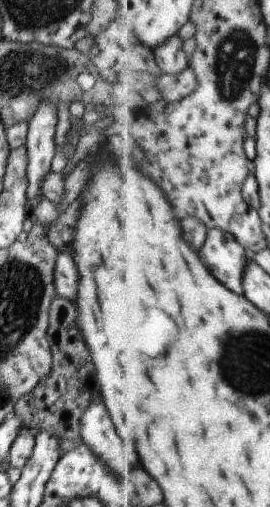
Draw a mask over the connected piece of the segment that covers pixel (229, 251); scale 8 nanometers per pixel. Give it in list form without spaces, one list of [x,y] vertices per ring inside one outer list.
[[[221,228],[212,229],[201,255],[229,289],[239,295],[246,293],[244,283],[253,260],[248,247],[237,236]]]

